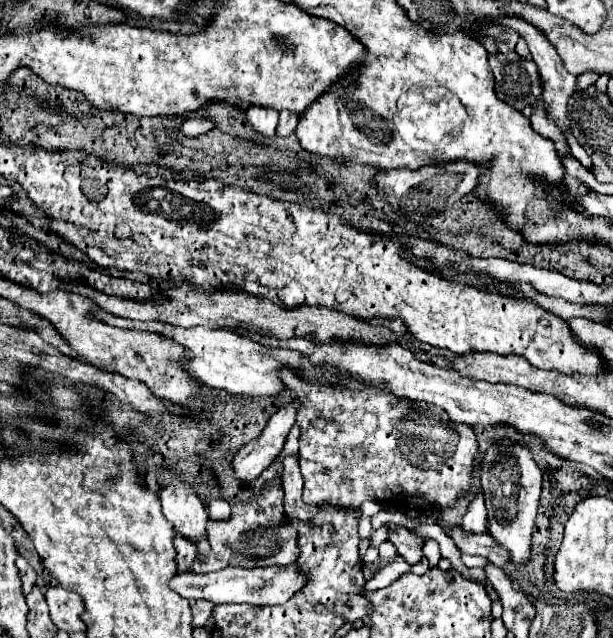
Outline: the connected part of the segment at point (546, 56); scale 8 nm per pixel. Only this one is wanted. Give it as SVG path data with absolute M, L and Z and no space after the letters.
M497 18L497 24L513 28L515 32L519 32L519 34L525 38L525 42L527 42L527 46L529 46L529 50L531 50L531 54L533 54L533 60L535 60L535 64L537 64L537 68L539 68L541 80L543 80L543 106L545 106L547 118L549 118L551 122L555 122L561 132L569 132L567 102L569 102L569 98L575 94L576 77L569 74L569 72L563 68L563 60L559 60L559 54L555 52L555 48L551 48L549 40L547 40L535 26L531 26L529 22L521 20L521 18Z

